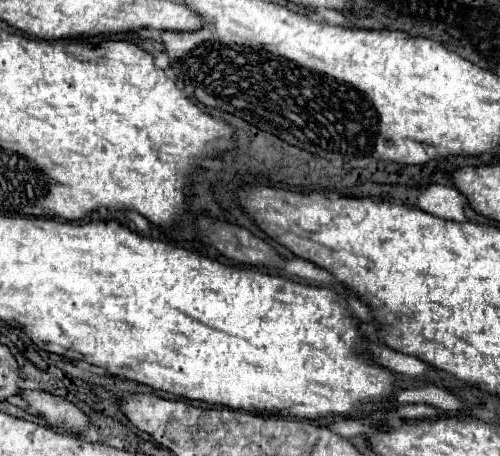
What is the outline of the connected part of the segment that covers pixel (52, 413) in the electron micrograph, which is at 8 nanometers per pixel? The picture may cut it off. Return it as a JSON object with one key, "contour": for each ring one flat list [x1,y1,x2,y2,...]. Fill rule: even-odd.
{"contour":[[24,390,18,394,18,398,24,400,22,410,46,420,48,424,64,422,64,426,74,432,80,432,88,426,88,416,60,396,54,396,42,390]]}

